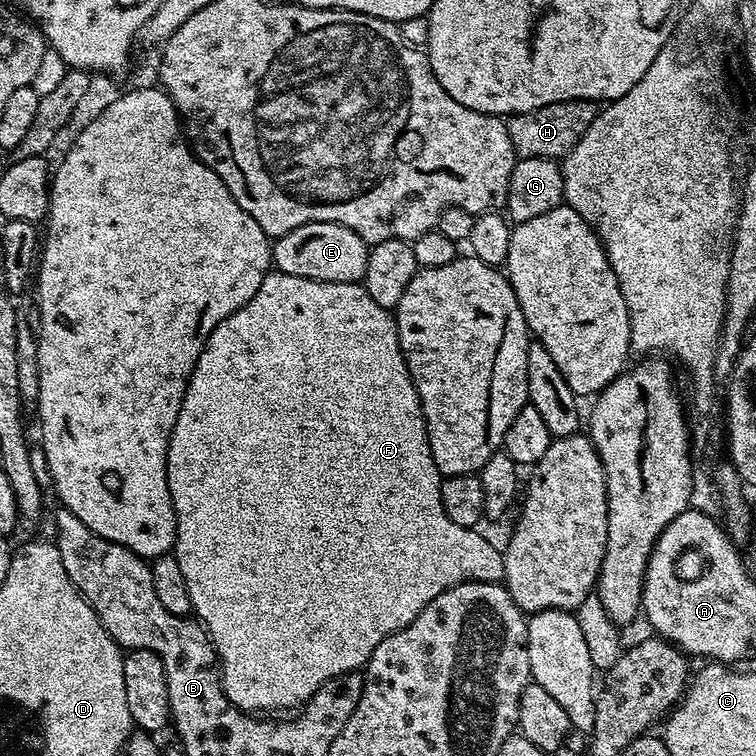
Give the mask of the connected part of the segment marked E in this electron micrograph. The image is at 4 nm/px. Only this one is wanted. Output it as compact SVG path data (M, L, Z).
M310 222L275 237L272 263L275 271L318 282L359 284L366 274L370 245L354 230L334 222Z

